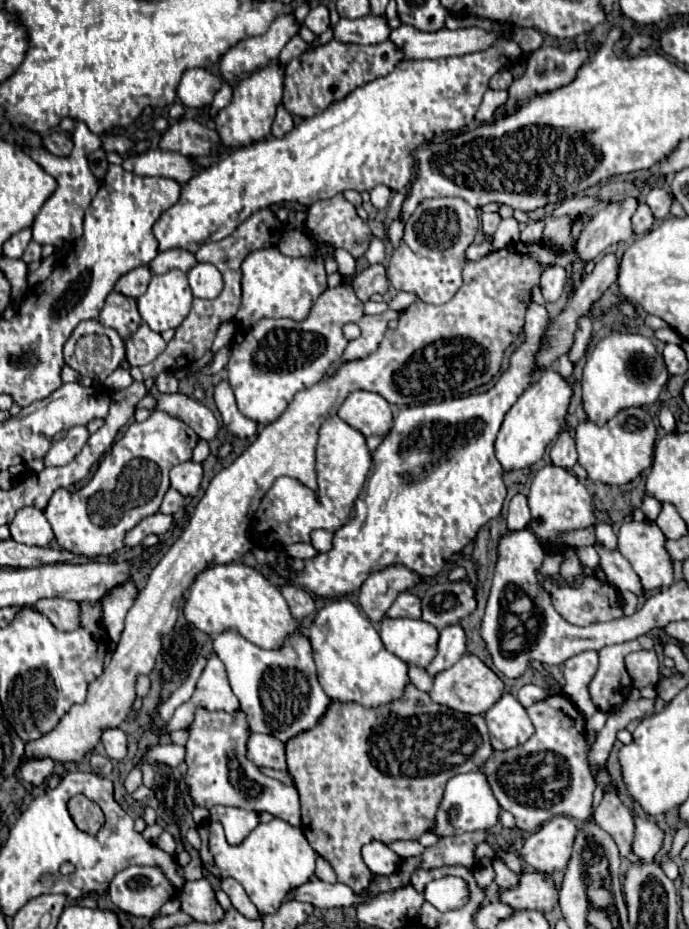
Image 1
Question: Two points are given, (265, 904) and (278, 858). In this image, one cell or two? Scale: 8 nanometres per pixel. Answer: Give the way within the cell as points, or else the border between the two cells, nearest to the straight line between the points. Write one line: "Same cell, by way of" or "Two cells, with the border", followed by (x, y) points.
Same cell, by way of (274, 881)

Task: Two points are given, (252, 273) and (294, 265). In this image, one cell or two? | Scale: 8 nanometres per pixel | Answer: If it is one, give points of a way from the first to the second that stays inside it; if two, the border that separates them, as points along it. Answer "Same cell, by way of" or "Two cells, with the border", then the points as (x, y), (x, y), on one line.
Same cell, by way of (253, 279), (271, 295)

